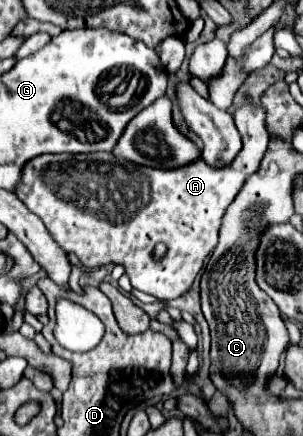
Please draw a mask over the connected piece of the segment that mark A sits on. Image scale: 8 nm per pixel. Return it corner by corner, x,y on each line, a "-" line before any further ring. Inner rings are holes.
250,94
234,110
242,134
242,150
228,168
214,170
196,160
184,168
162,170
132,164
108,152
40,154
24,164
16,196
34,212
64,252
76,254
86,268
122,264
136,290
172,300
190,290
206,256
218,242
220,220
244,180
258,170
268,146
264,110
-
166,244
166,254
154,258
154,246

